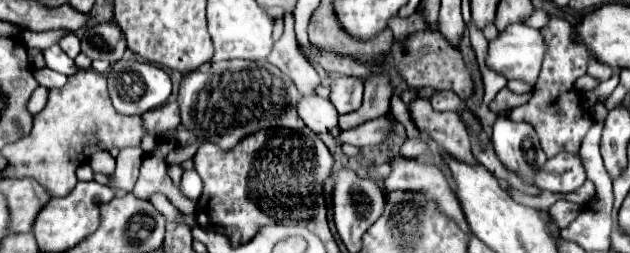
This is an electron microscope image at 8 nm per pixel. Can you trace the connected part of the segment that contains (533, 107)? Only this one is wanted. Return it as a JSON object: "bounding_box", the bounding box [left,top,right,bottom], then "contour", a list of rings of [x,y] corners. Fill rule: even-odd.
{"bounding_box":[518,16,592,158],"contour":[[[550,16],[548,24],[540,28],[540,34],[546,42],[544,64],[534,88],[534,96],[528,104],[518,106],[518,122],[532,122],[534,130],[538,132],[542,150],[550,158],[556,156],[560,150],[578,152],[584,132],[588,132],[588,126],[592,124],[592,116],[582,108],[580,94],[574,92],[574,82],[586,74],[588,54],[574,42],[572,26],[560,16]]]}

